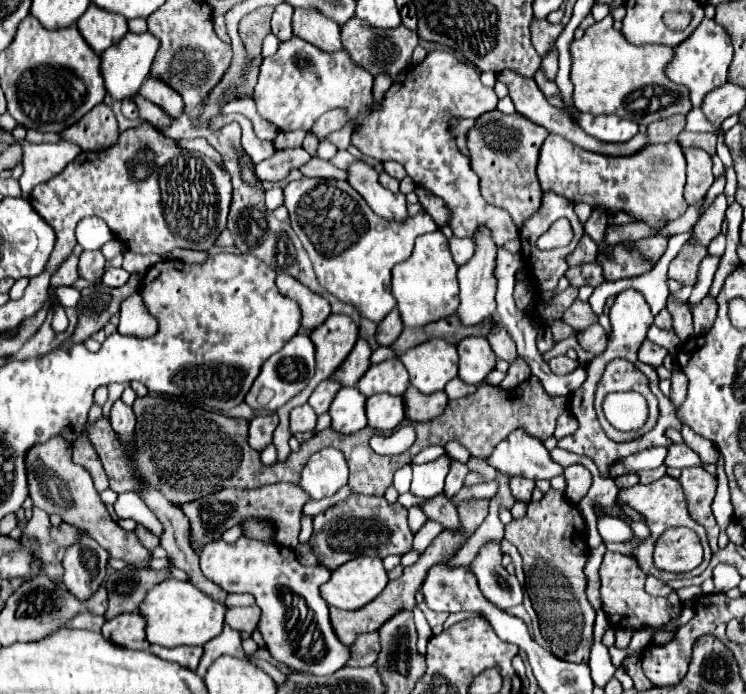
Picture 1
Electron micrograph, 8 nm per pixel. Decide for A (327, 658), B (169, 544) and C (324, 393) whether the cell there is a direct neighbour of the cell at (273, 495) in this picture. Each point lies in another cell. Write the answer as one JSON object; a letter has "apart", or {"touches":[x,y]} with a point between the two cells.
{"A":{"touches":[208,543]},"B":{"touches":[188,531]},"C":"apart"}

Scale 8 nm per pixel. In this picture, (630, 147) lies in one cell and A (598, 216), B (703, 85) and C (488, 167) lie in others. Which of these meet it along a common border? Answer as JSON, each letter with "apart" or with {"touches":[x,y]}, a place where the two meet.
{"A":"apart","B":"apart","C":{"touches":[533,121]}}

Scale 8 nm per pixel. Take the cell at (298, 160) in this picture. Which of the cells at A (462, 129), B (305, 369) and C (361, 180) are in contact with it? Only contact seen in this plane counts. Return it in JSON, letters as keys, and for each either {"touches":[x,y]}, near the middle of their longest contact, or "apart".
{"A":"apart","B":"apart","C":"apart"}

